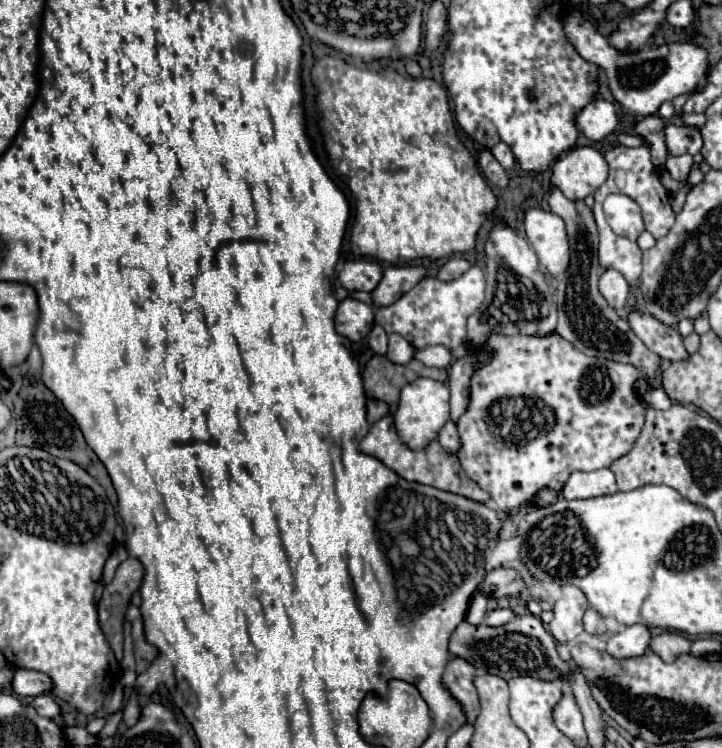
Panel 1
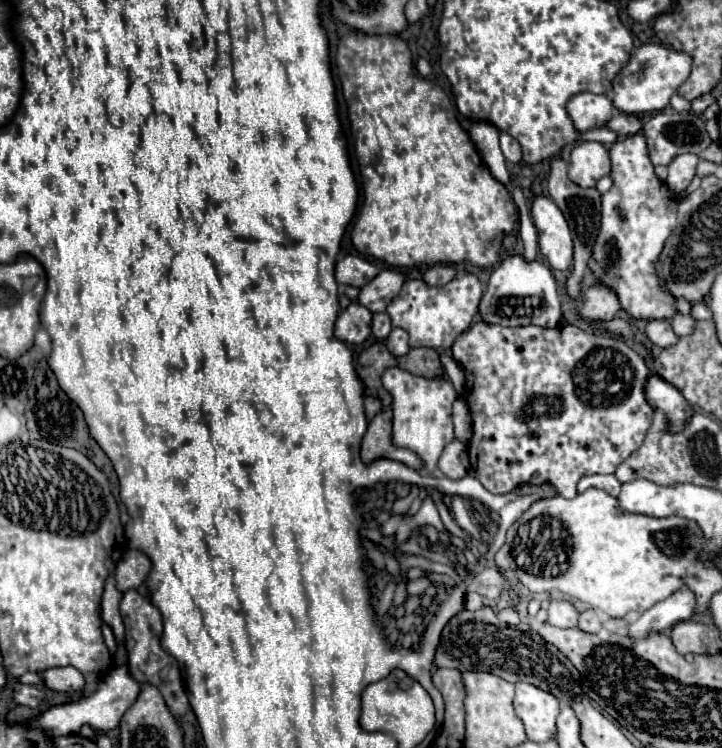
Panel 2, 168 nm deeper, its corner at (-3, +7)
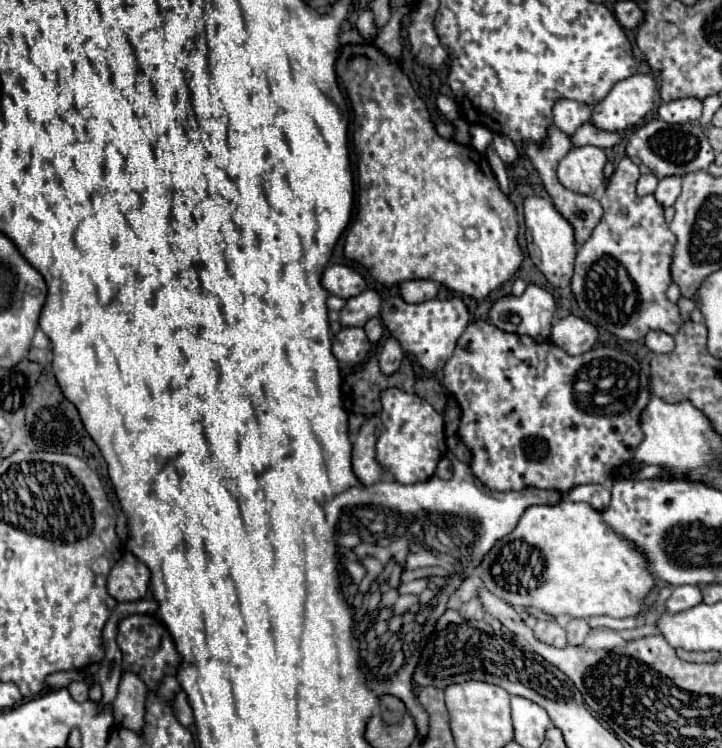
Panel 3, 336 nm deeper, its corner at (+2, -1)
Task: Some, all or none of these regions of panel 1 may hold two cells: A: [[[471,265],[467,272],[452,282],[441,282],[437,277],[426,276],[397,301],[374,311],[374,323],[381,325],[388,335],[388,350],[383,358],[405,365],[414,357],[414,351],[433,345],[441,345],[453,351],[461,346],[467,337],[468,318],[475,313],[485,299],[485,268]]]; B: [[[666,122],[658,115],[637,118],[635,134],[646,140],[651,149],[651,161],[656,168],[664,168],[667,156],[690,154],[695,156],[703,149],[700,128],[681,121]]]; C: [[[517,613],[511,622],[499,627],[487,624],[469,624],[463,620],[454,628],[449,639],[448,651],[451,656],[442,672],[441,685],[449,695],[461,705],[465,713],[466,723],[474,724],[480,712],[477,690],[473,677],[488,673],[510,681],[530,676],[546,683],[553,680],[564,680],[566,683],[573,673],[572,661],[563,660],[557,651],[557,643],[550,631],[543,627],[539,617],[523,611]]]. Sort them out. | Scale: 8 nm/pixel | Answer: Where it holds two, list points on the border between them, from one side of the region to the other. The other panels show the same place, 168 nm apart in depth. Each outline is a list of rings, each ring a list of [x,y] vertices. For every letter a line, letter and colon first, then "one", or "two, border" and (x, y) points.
A: two, border (388, 335), (394, 332), (400, 333), (414, 350)
B: two, border (667, 122), (663, 126), (662, 133), (664, 135), (665, 150), (668, 154)
C: two, border (451, 656), (464, 659), (474, 667), (477, 673)

